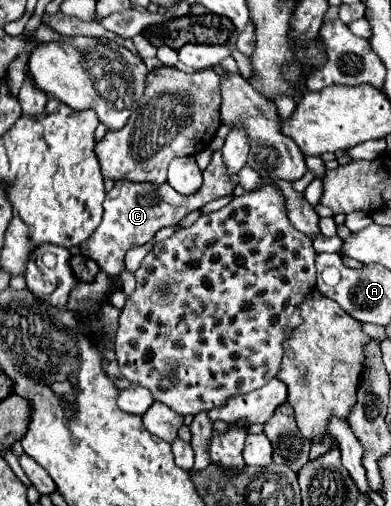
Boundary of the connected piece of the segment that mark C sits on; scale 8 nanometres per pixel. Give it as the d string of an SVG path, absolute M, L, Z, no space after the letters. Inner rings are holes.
M213 151L211 163L205 169L203 187L195 195L189 195L189 197L175 193L175 189L171 189L169 183L155 187L151 183L131 183L125 179L115 181L115 185L107 193L107 199L103 205L103 209L105 209L103 221L99 223L95 233L89 237L89 241L83 241L83 245L79 245L81 255L93 259L99 265L99 269L109 273L111 277L117 277L123 269L123 257L133 245L149 243L159 229L177 225L187 213L203 207L205 203L209 203L213 199L231 195L237 183L239 183L239 179L231 181L231 177L227 177L227 167L223 165L221 151Z

